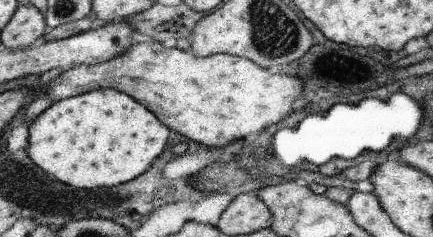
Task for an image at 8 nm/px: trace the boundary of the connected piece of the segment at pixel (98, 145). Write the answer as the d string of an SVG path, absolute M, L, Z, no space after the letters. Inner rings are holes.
M93 90L51 104L29 126L27 156L49 178L73 188L113 188L141 176L167 146L169 128L131 96Z

